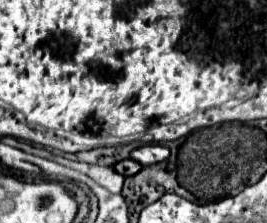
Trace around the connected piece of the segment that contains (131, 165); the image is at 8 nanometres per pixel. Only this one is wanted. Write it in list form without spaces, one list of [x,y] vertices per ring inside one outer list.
[[[128,158],[128,160],[118,162],[118,164],[114,166],[114,170],[116,170],[118,174],[122,174],[122,176],[134,176],[134,174],[138,174],[138,172],[142,170],[142,166],[140,166],[140,162]]]

